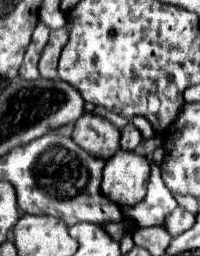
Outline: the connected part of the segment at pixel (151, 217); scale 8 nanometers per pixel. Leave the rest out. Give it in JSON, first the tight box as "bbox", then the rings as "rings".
{"bbox":[122,163,176,227],"rings":[[[152,163],[152,177],[148,185],[148,195],[144,201],[140,201],[134,207],[124,207],[122,213],[128,217],[136,227],[152,227],[152,225],[164,225],[164,219],[168,213],[176,209],[176,201],[172,193],[166,189],[160,169]]]}

